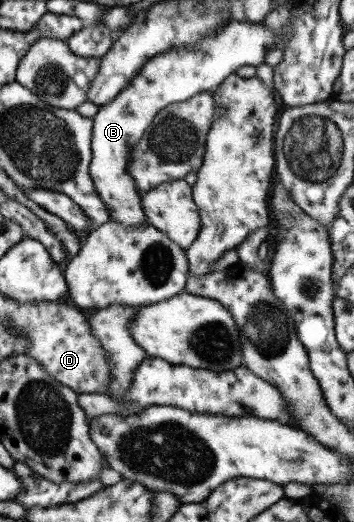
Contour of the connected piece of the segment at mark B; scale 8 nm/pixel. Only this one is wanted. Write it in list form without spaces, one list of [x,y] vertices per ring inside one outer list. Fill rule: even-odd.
[[[230,20],[226,25],[218,27],[218,31],[210,31],[192,47],[180,45],[150,58],[125,90],[108,104],[99,107],[93,116],[93,159],[89,164],[89,173],[98,195],[110,211],[111,219],[126,226],[147,222],[142,210],[141,191],[130,176],[129,164],[130,151],[144,135],[154,117],[168,105],[184,102],[196,94],[216,89],[240,66],[258,67],[264,64],[266,52],[278,48],[278,37],[263,22]]]

